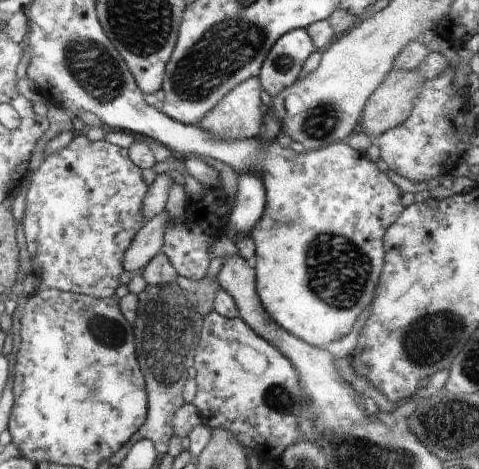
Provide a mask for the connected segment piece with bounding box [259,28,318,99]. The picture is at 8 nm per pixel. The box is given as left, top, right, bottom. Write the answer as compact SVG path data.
M296 28L277 40L259 74L269 99L297 82L304 62L316 50L318 46L306 28Z

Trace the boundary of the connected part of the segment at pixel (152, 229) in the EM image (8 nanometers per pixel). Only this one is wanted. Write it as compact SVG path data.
M167 211L154 216L150 222L145 222L137 236L124 252L122 264L124 270L132 273L142 272L143 268L162 251L164 244L164 230L169 215Z

